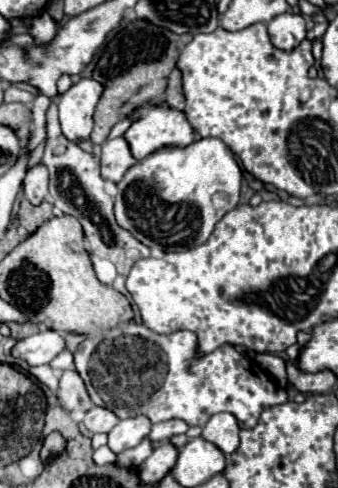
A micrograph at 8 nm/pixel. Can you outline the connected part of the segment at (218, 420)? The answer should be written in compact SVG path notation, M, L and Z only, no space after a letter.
M229 413L213 415L203 427L203 439L217 445L225 455L231 455L239 447L239 425Z

